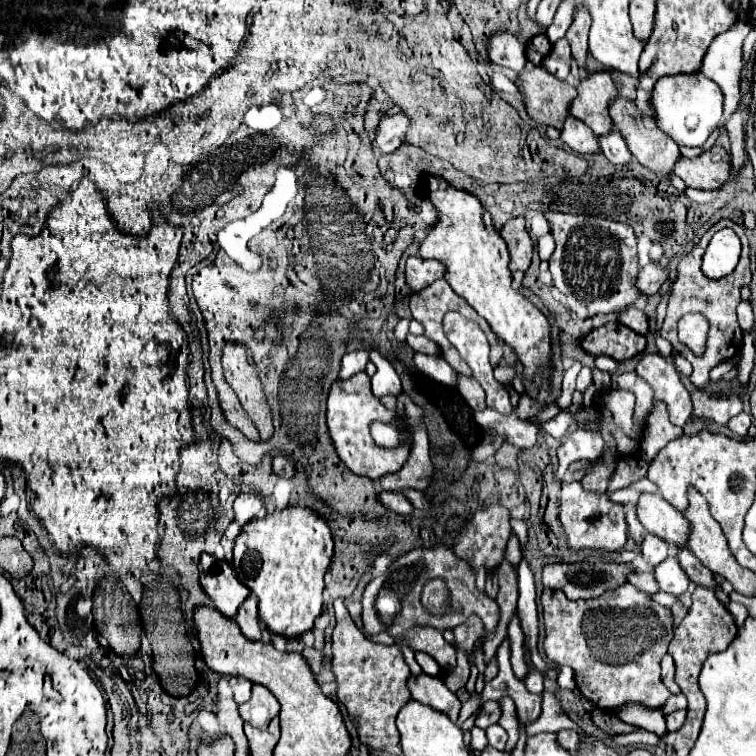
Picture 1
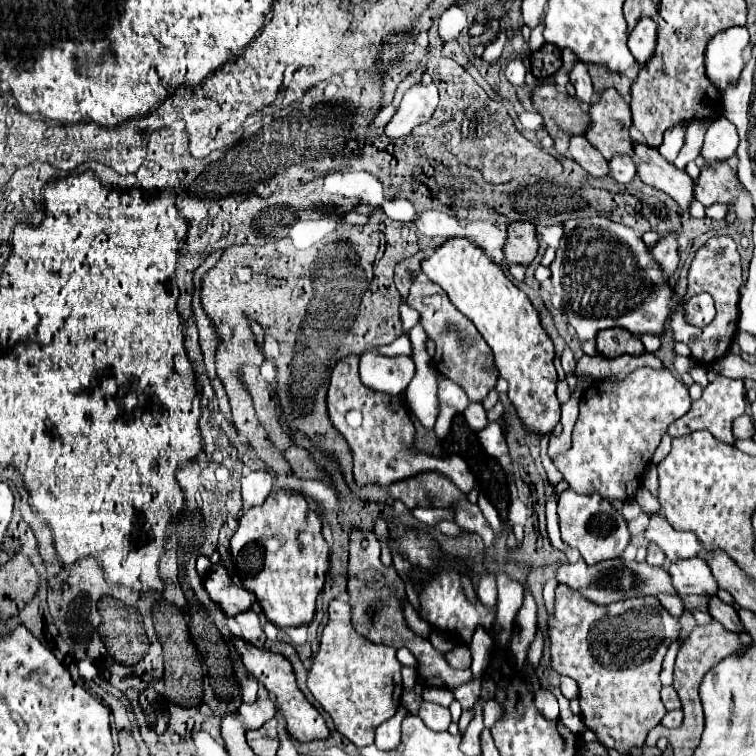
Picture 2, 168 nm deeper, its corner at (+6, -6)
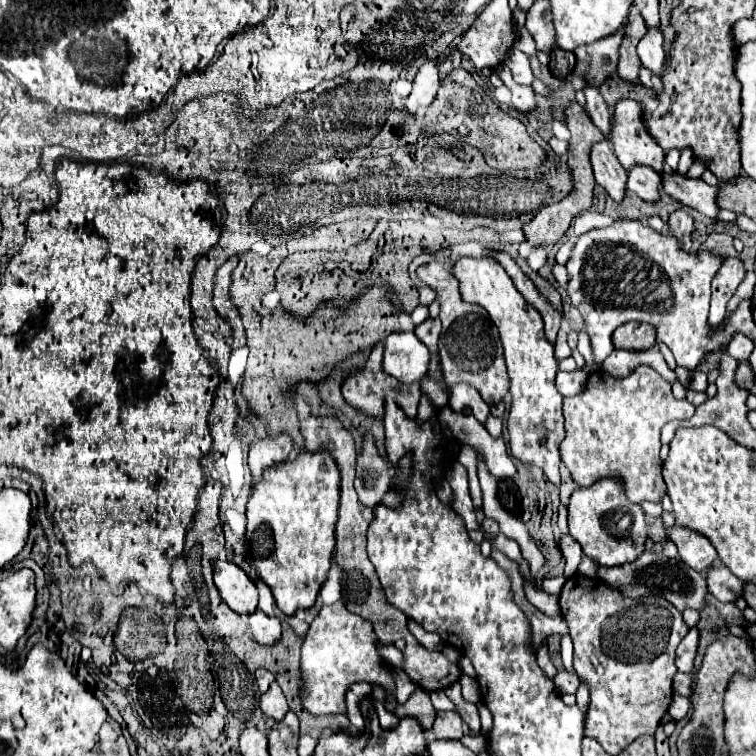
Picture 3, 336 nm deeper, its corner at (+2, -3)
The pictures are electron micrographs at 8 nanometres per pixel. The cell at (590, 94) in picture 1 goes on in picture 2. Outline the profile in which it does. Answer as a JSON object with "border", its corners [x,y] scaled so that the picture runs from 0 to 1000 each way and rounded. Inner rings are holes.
{"border":[[[800,118],[787,136],[779,139],[779,171],[774,173],[776,187],[795,200],[795,205],[806,213],[811,205],[837,205],[837,192],[832,184],[832,168],[835,168],[835,144],[824,134],[824,128],[813,118]]]}

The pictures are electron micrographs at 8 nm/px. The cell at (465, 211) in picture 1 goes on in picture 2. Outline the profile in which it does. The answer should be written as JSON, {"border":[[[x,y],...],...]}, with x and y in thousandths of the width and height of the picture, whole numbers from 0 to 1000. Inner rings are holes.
{"border":[[[597,313],[575,329],[575,335],[557,345],[557,358],[578,374],[597,396],[597,401],[618,417],[644,456],[652,462],[655,485],[673,507],[673,528],[684,538],[692,562],[713,575],[726,573],[739,557],[739,528],[734,522],[737,493],[731,485],[731,451],[713,425],[713,414],[684,382],[636,327],[618,313]]]}

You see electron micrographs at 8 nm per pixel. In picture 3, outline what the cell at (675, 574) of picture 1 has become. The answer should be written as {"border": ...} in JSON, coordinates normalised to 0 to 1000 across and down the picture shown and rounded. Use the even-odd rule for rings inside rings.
{"border":[[[954,746],[938,754],[935,772],[938,772],[938,783],[954,796],[972,796],[978,788],[983,788],[983,775],[985,775],[985,770],[980,770],[972,759],[967,759]]]}

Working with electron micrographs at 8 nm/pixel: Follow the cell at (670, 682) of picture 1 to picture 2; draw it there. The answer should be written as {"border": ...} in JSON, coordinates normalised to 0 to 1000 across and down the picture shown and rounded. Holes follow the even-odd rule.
{"border":[[[893,848],[893,851],[885,853],[882,866],[877,872],[877,885],[874,885],[874,903],[877,906],[888,906],[888,901],[890,901],[890,877],[893,877],[896,861],[898,861],[898,851]]]}

